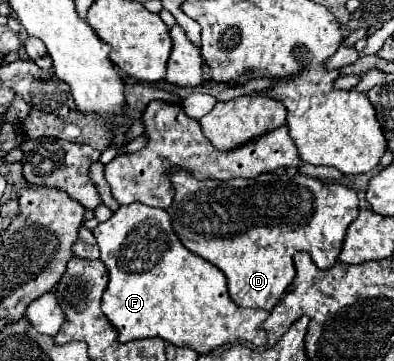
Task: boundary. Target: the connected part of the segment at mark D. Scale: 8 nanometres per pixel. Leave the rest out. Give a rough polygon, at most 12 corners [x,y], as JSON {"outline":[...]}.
{"outline":[[167,171],[179,241],[271,311],[293,255],[335,265],[351,187]]}

